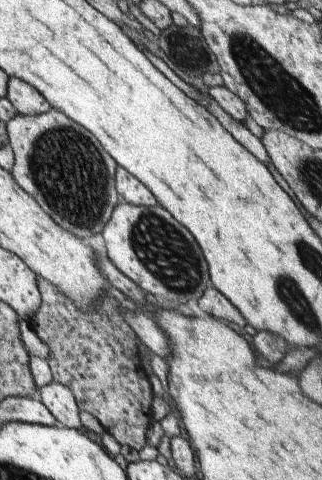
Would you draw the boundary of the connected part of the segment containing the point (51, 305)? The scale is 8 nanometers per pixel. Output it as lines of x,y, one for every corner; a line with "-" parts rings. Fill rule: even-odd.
37,277
37,285
41,294
41,305
30,323
36,334
50,348
50,358
47,363
52,373
52,379
66,385
72,391
79,409
95,416
105,430
112,433
112,436
117,438
121,445
128,444
139,452
146,444
145,431
153,421
152,398
154,392
142,367
135,332
125,320
122,320
122,315
118,314
118,308
110,308
110,304
102,304
102,308
98,308
98,312
87,314
49,280
-
78,338
80,338
80,342
84,342
82,348
86,354
86,362
80,364
82,366
80,372
82,372
82,376
86,376
86,380
82,382
86,386
76,386
76,376
78,376
76,374
76,340

